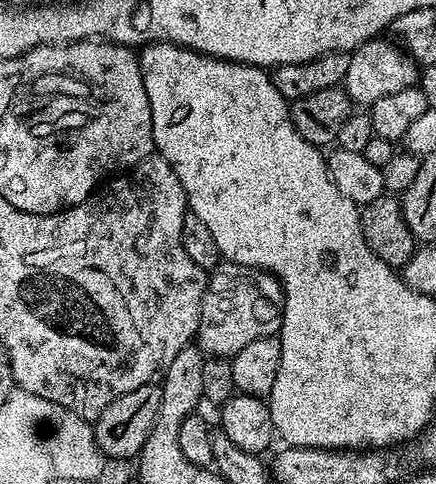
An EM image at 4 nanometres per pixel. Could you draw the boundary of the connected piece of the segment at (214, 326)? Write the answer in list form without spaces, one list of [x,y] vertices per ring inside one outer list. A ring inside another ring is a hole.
[[[220,261],[210,271],[207,291],[201,300],[197,345],[204,355],[212,358],[234,358],[245,344],[258,338],[278,335],[283,323],[283,288],[278,278],[266,270]]]

